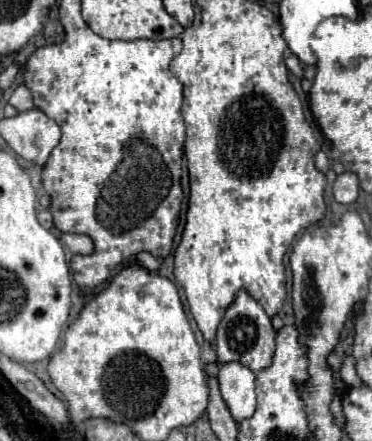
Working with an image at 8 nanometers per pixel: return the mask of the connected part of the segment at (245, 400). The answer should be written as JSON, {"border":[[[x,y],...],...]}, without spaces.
{"border":[[[228,362],[220,366],[218,382],[234,420],[242,422],[244,418],[250,418],[256,410],[254,372],[240,362]]]}

